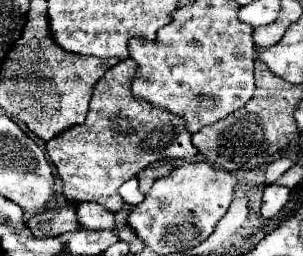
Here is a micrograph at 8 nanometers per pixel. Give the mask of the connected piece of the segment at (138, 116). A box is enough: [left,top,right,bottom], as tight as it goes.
[47,58,197,213]

